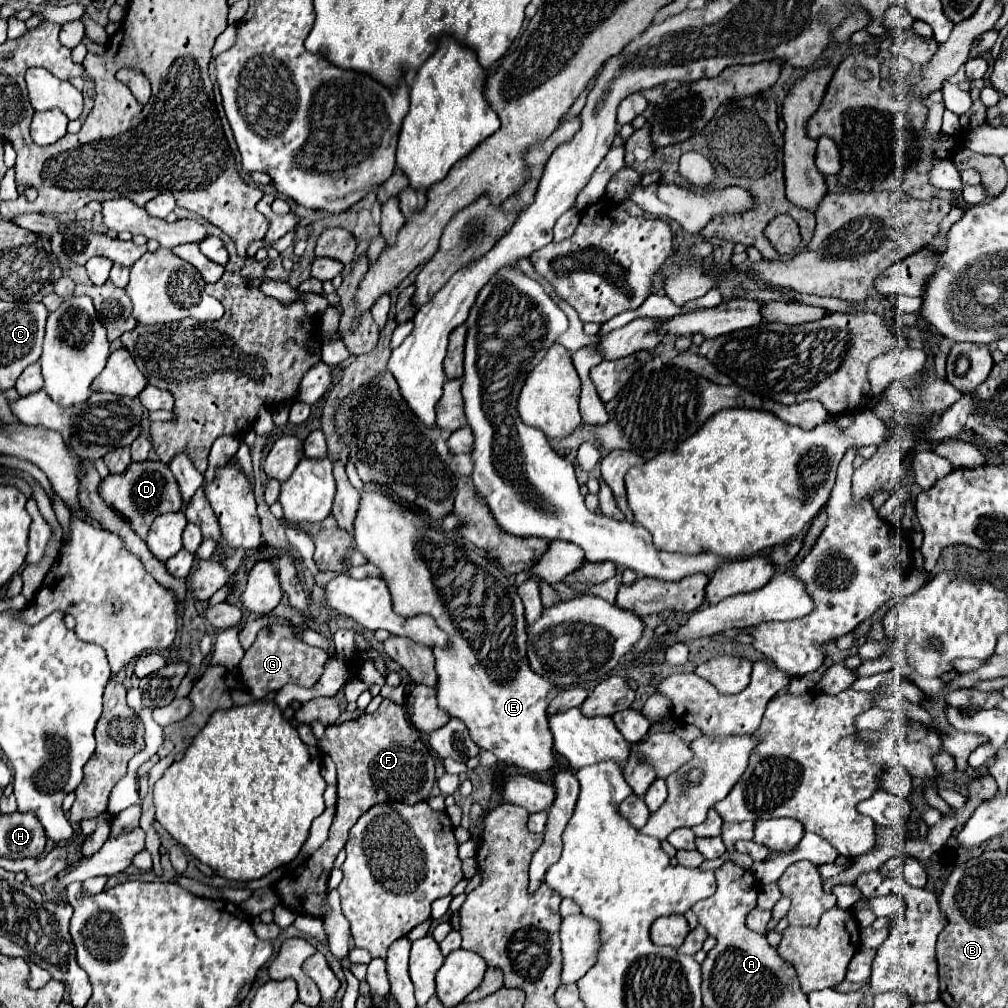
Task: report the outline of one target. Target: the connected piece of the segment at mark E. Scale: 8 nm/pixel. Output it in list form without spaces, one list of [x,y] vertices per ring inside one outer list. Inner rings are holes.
[[[340,461],[334,463],[334,479],[336,479],[338,491],[334,497],[332,515],[338,527],[342,527],[352,539],[356,537],[356,549],[382,571],[382,579],[386,581],[392,593],[394,611],[398,611],[398,615],[402,617],[430,615],[434,617],[436,625],[448,635],[448,645],[444,649],[440,647],[430,649],[426,645],[412,641],[410,637],[390,635],[384,641],[386,655],[394,659],[402,669],[406,669],[412,681],[424,683],[430,687],[436,685],[438,705],[444,711],[448,711],[452,717],[458,717],[460,721],[464,721],[472,741],[478,747],[492,751],[498,757],[498,761],[506,761],[510,765],[516,765],[532,773],[540,773],[554,767],[556,755],[552,749],[552,735],[546,719],[548,693],[554,689],[554,683],[534,673],[528,665],[524,605],[516,589],[510,585],[508,577],[500,571],[500,567],[494,561],[484,557],[472,543],[466,543],[454,533],[434,531],[420,513],[404,509],[402,505],[394,503],[386,495],[376,491],[364,491],[360,501],[360,491],[356,491],[350,485],[344,473],[344,463]]]

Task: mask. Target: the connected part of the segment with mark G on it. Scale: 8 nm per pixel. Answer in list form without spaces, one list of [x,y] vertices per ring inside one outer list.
[[[270,623],[258,631],[254,645],[244,653],[238,671],[240,671],[240,685],[248,691],[254,699],[266,697],[268,691],[278,691],[286,683],[298,683],[302,687],[314,687],[324,671],[328,661],[328,653],[320,647],[306,645],[302,639],[294,635],[290,625]]]

